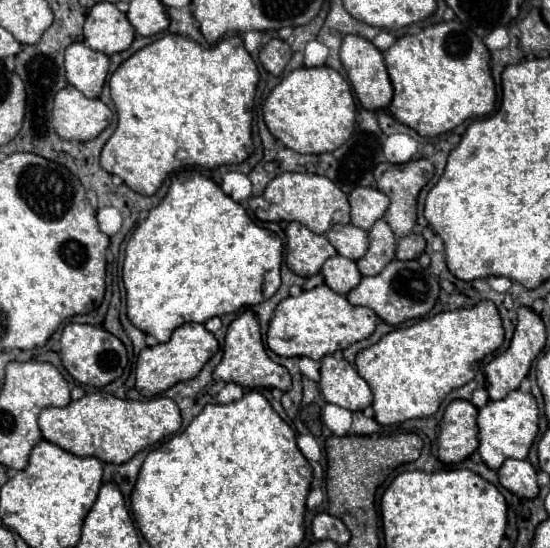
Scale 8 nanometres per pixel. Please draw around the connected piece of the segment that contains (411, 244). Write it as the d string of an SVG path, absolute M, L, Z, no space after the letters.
M412 234L406 238L398 240L398 248L396 248L396 258L398 260L414 260L418 258L422 252L426 250L426 240L422 234Z

